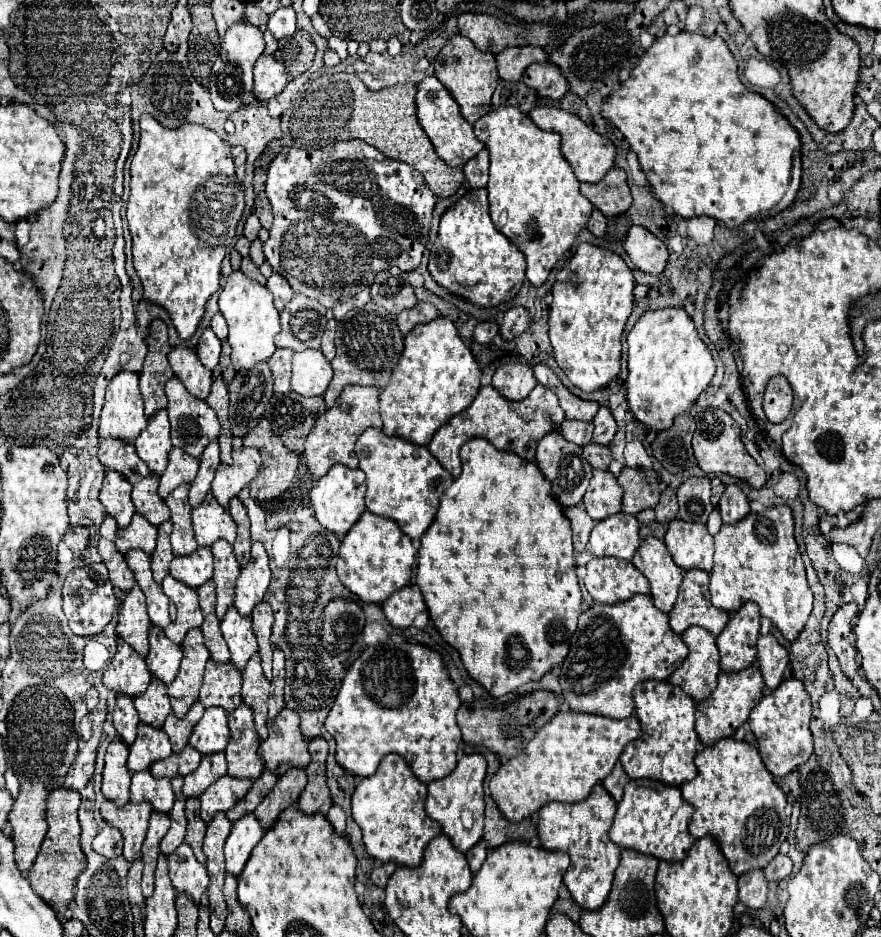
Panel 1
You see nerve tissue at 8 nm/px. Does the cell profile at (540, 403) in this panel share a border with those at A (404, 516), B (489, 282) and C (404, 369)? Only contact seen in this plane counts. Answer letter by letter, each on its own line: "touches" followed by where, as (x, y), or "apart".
A: touches (439, 462)
B: apart
C: touches (454, 415)

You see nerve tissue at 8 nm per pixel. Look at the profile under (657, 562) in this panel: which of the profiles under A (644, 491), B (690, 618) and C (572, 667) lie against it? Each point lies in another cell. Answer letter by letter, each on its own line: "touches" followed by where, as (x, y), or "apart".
A: apart
B: touches (678, 591)
C: touches (655, 604)

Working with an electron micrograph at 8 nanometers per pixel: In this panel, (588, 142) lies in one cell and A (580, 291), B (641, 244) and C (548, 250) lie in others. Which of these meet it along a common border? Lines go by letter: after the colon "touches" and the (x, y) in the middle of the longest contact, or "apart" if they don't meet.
A: apart
B: apart
C: touches (560, 145)

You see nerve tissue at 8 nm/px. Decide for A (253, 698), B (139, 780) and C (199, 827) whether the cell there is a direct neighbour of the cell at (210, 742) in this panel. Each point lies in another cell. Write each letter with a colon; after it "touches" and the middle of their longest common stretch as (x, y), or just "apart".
A: apart
B: apart
C: apart

